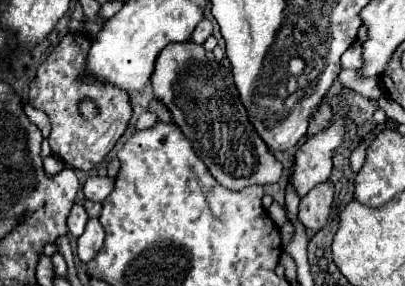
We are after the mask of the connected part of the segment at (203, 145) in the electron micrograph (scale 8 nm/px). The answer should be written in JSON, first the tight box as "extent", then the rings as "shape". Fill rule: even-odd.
{"extent":[152,42,282,190],"shape":[[[180,42],[180,44],[168,44],[158,60],[152,74],[152,90],[156,100],[160,100],[172,114],[174,124],[180,126],[184,136],[192,142],[194,152],[198,158],[206,164],[210,174],[228,190],[242,190],[250,184],[274,184],[282,176],[282,164],[274,158],[274,154],[268,150],[260,134],[254,130],[246,108],[242,106],[238,98],[236,84],[232,80],[232,74],[228,68],[208,68],[206,62],[206,50],[202,46],[196,46],[194,42]]]}

